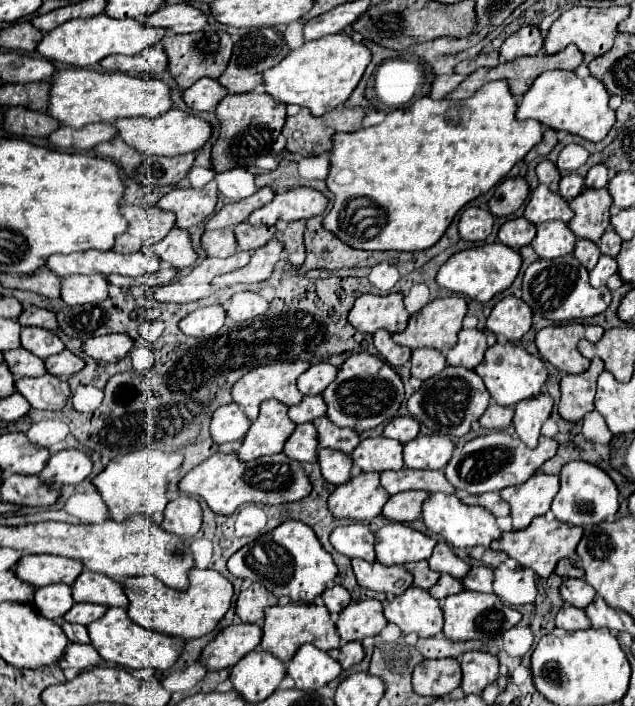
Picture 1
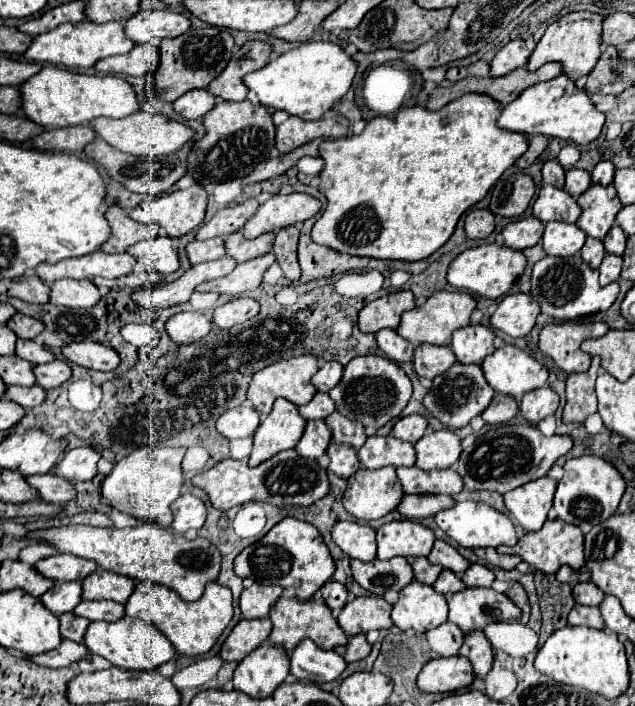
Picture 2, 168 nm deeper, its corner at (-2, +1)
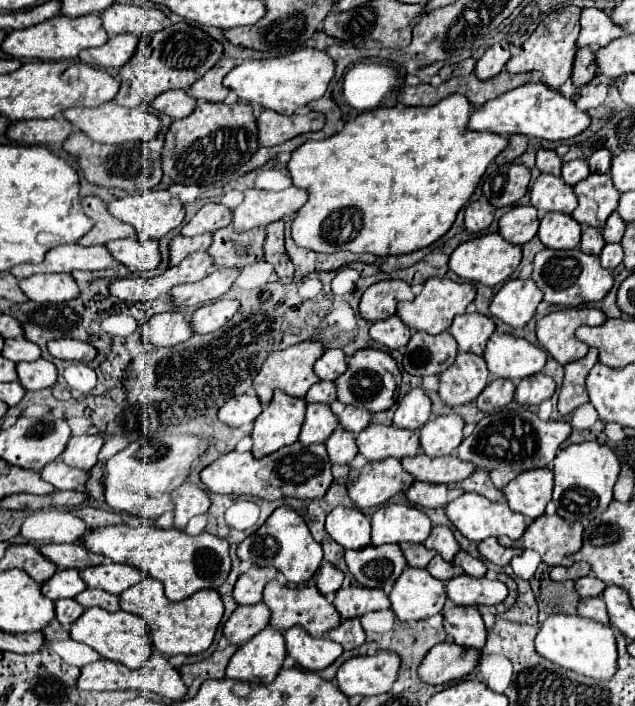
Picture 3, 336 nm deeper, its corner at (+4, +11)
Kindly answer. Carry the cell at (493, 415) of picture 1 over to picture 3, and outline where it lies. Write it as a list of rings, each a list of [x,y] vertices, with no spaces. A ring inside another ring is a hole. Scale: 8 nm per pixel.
[[[494,379],[478,395],[476,405],[480,411],[494,411],[498,407],[508,405],[512,399],[514,399],[514,383],[506,379]]]

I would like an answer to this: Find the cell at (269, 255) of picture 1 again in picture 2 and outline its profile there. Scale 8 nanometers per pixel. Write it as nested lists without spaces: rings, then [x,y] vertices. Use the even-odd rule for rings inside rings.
[[[274,253],[262,255],[260,259],[250,259],[248,263],[236,265],[236,269],[232,273],[228,273],[226,277],[222,277],[222,279],[202,283],[200,287],[196,287],[196,291],[212,291],[212,293],[230,295],[230,297],[236,297],[236,295],[240,295],[244,291],[252,291],[262,283],[264,271],[274,261],[276,261]]]

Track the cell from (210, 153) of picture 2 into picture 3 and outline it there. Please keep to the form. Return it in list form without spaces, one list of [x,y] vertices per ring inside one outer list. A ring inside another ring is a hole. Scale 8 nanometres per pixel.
[[[200,101],[198,107],[184,119],[178,119],[170,125],[170,131],[166,135],[164,151],[162,151],[162,169],[174,183],[182,185],[214,185],[228,181],[238,167],[242,167],[258,149],[258,125],[250,103],[236,101],[236,103],[208,103]]]

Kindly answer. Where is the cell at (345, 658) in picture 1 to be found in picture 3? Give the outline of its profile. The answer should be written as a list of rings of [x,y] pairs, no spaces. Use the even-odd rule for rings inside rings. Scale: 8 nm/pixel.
[[[346,619],[336,629],[328,633],[328,637],[340,643],[344,649],[356,649],[366,641],[366,633],[360,625],[360,619]]]

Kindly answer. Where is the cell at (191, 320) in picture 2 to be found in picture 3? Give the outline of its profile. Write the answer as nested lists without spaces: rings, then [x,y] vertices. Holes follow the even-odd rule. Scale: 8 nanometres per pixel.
[[[168,311],[152,315],[152,319],[144,325],[144,339],[158,347],[178,345],[194,335],[190,319],[180,311]]]

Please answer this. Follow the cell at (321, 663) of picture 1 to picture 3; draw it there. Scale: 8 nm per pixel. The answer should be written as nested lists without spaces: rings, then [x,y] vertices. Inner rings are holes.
[[[292,627],[284,633],[288,655],[306,671],[320,671],[332,665],[342,655],[342,645],[330,639],[314,639],[302,627]]]

